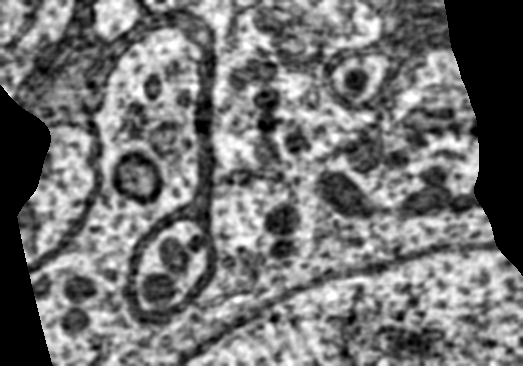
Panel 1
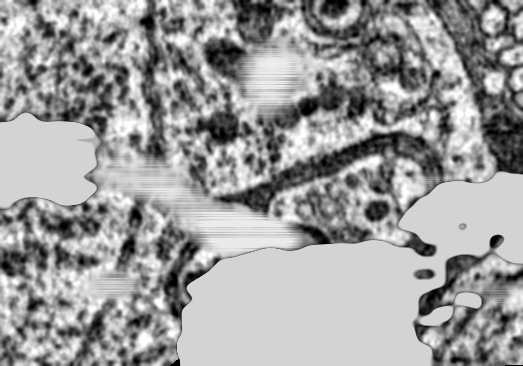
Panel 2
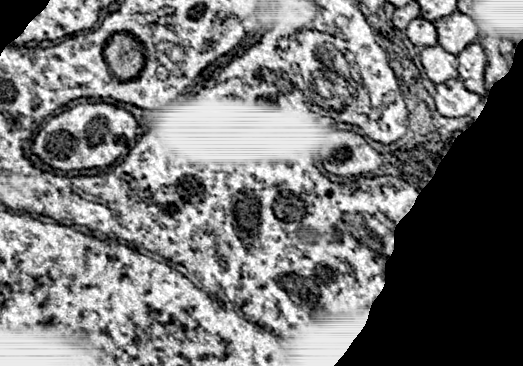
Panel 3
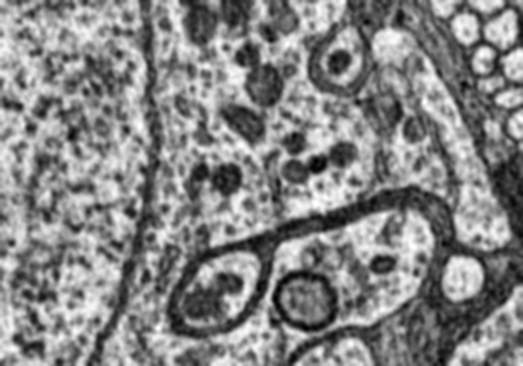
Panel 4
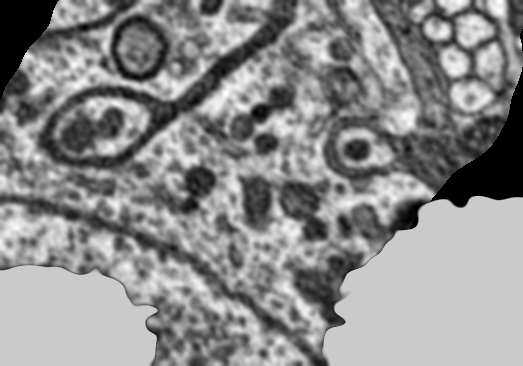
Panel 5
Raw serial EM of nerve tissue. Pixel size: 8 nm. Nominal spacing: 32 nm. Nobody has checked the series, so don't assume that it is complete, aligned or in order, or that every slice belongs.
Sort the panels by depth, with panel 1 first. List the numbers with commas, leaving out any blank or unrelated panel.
1, 3, 2, 5, 4

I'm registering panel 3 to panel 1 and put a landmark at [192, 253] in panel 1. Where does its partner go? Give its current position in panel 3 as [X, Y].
[110, 144]

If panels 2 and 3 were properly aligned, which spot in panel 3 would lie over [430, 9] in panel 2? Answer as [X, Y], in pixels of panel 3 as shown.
[396, 85]

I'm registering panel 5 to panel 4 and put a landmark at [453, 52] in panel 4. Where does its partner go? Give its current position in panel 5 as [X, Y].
[428, 58]

